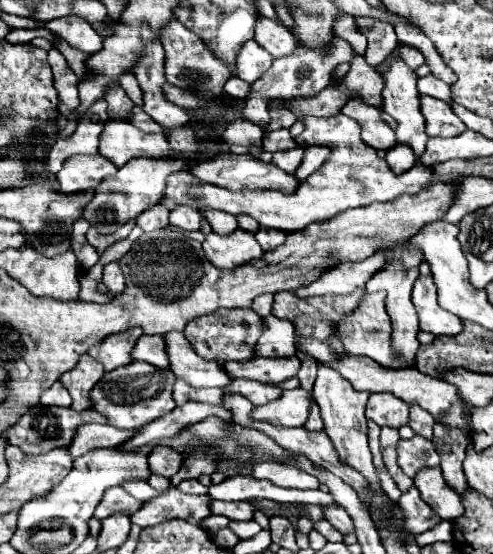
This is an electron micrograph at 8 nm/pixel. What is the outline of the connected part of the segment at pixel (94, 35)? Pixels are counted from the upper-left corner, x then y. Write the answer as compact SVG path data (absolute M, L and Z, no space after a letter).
M72 16L72 18L60 18L60 20L51 20L45 22L43 27L52 30L54 34L58 34L60 38L64 38L66 42L70 42L74 48L92 54L94 50L100 48L100 34L80 16Z

